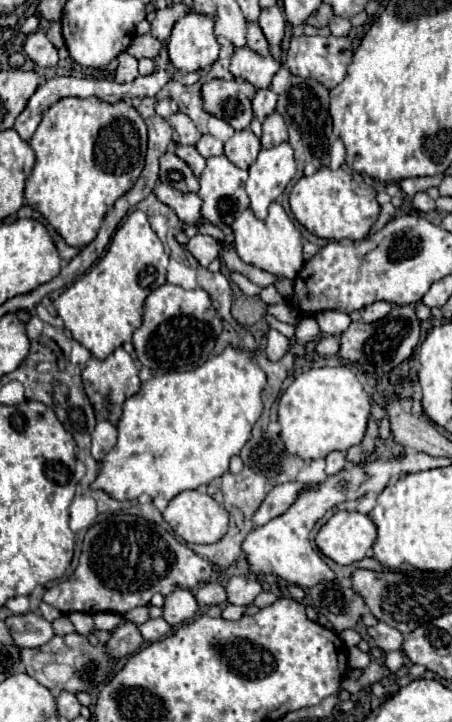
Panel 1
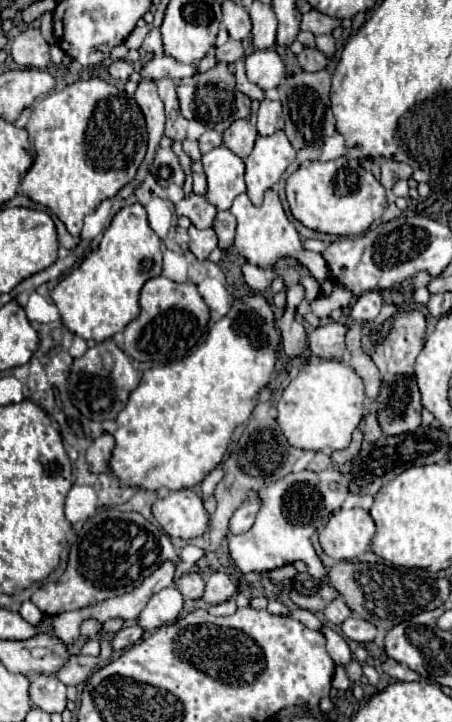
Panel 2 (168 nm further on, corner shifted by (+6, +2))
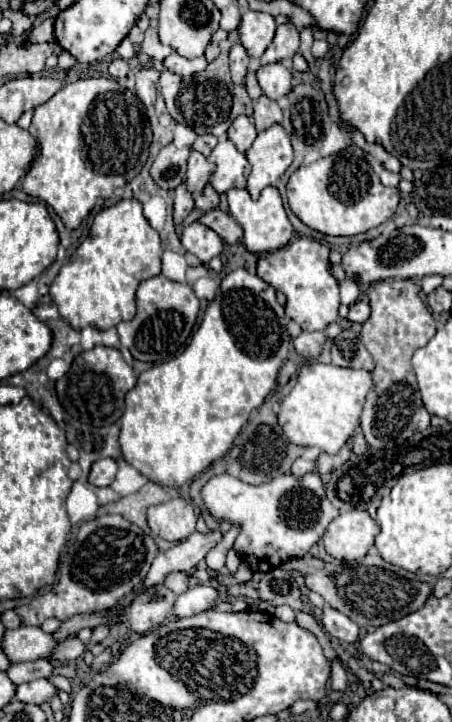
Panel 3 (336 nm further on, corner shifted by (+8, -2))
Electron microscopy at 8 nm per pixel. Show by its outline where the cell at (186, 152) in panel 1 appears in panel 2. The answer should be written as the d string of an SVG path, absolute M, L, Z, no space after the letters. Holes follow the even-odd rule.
M192 162L192 176L194 176L194 194L206 194L206 174L200 162Z

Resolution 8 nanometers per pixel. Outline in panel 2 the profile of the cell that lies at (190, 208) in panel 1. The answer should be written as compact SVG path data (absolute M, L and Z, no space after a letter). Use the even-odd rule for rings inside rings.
M192 194L190 198L180 200L176 204L176 212L178 216L190 218L192 224L198 228L210 228L216 216L216 208L204 196L198 196L198 194Z

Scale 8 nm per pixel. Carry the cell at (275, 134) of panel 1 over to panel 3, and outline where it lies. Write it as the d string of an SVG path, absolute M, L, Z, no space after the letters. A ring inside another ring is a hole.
M260 96L260 100L254 104L254 124L258 132L268 130L274 124L282 122L282 110L278 106L278 102L270 100L268 96Z

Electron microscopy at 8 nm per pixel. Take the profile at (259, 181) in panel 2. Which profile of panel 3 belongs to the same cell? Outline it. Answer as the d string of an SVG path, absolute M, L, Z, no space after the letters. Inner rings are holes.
M276 124L260 132L246 152L246 158L252 166L246 190L252 198L258 198L266 186L276 186L280 176L292 164L292 146L284 128Z

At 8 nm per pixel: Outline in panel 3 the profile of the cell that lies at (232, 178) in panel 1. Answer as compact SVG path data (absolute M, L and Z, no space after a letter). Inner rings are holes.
M222 138L216 144L212 154L208 156L208 162L214 164L210 184L218 194L226 194L232 188L246 188L250 164L246 156L238 152L228 138Z

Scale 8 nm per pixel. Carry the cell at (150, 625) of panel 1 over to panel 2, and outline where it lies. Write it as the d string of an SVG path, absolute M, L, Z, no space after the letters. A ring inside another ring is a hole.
M130 626L130 628L122 628L114 638L112 638L112 650L120 652L128 646L132 646L134 642L138 642L142 638L144 630L140 626Z

